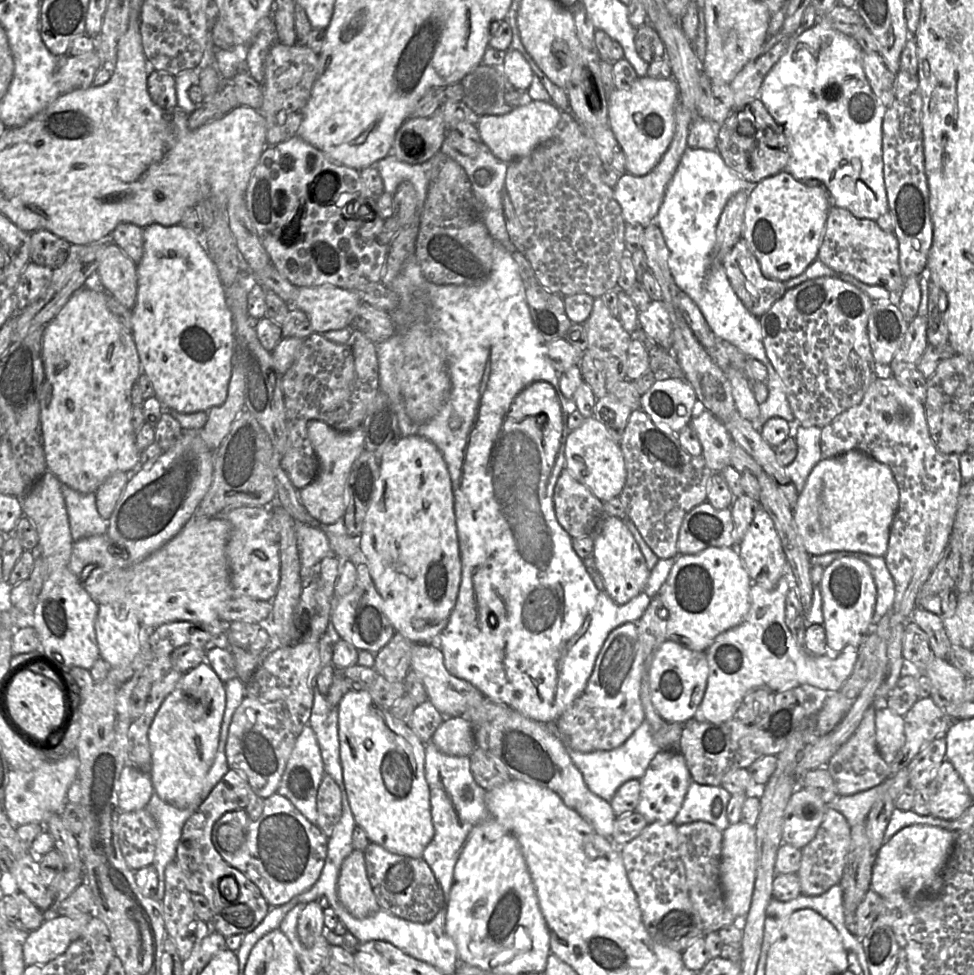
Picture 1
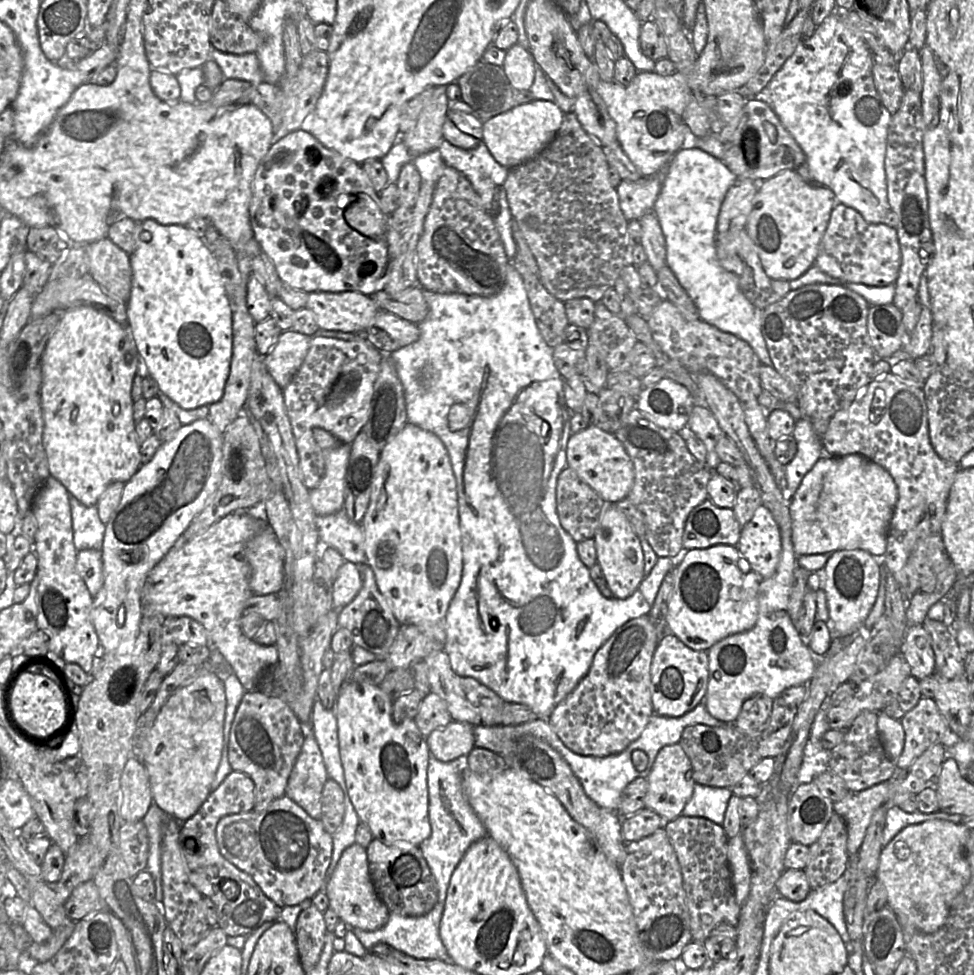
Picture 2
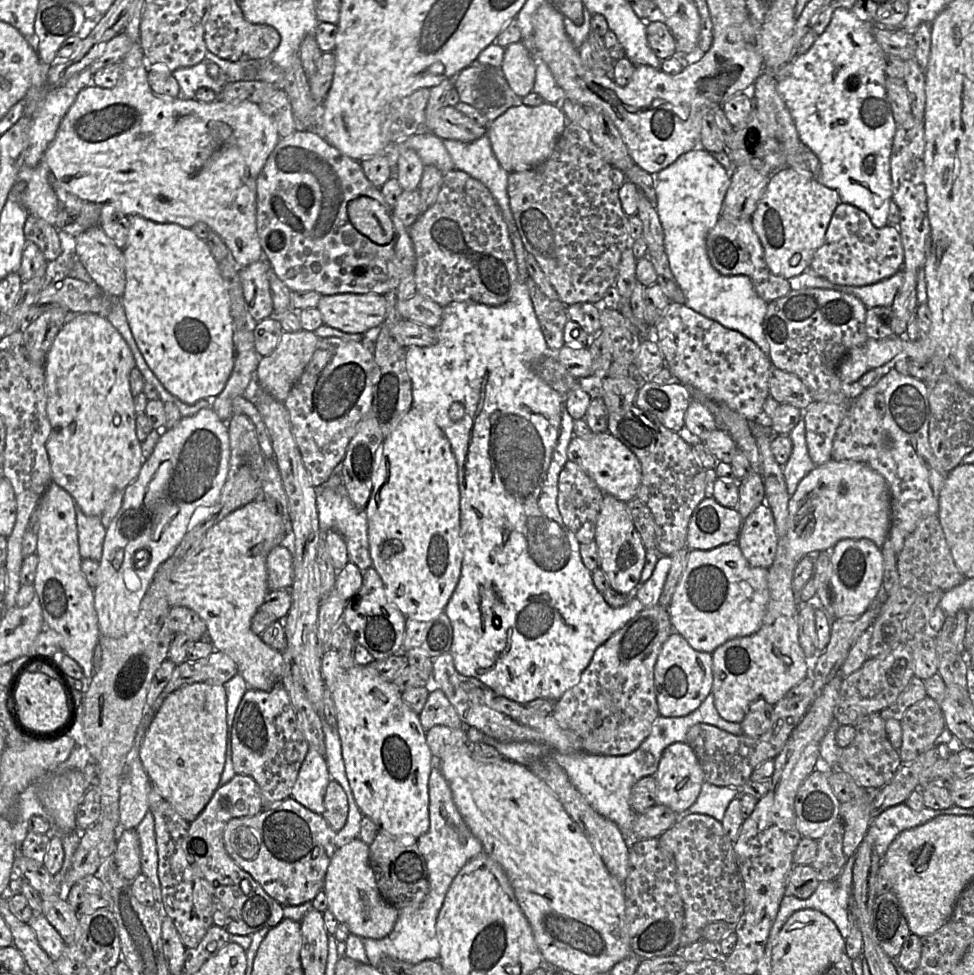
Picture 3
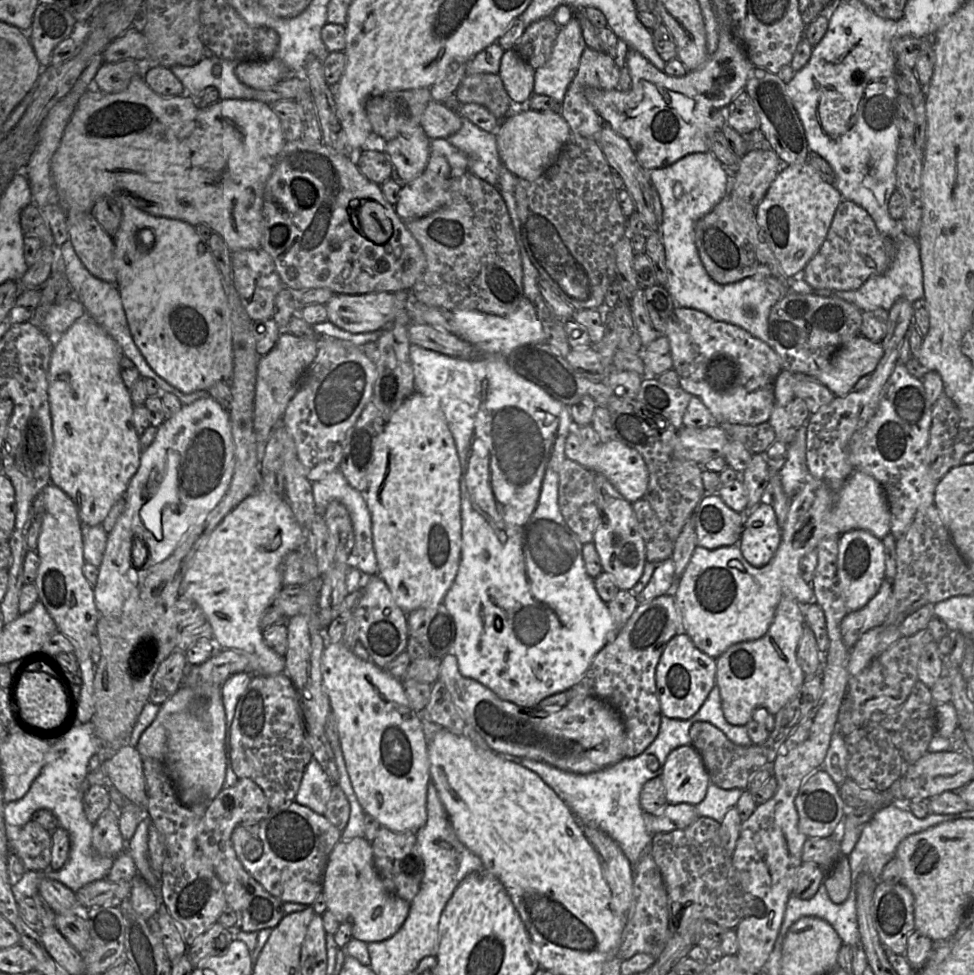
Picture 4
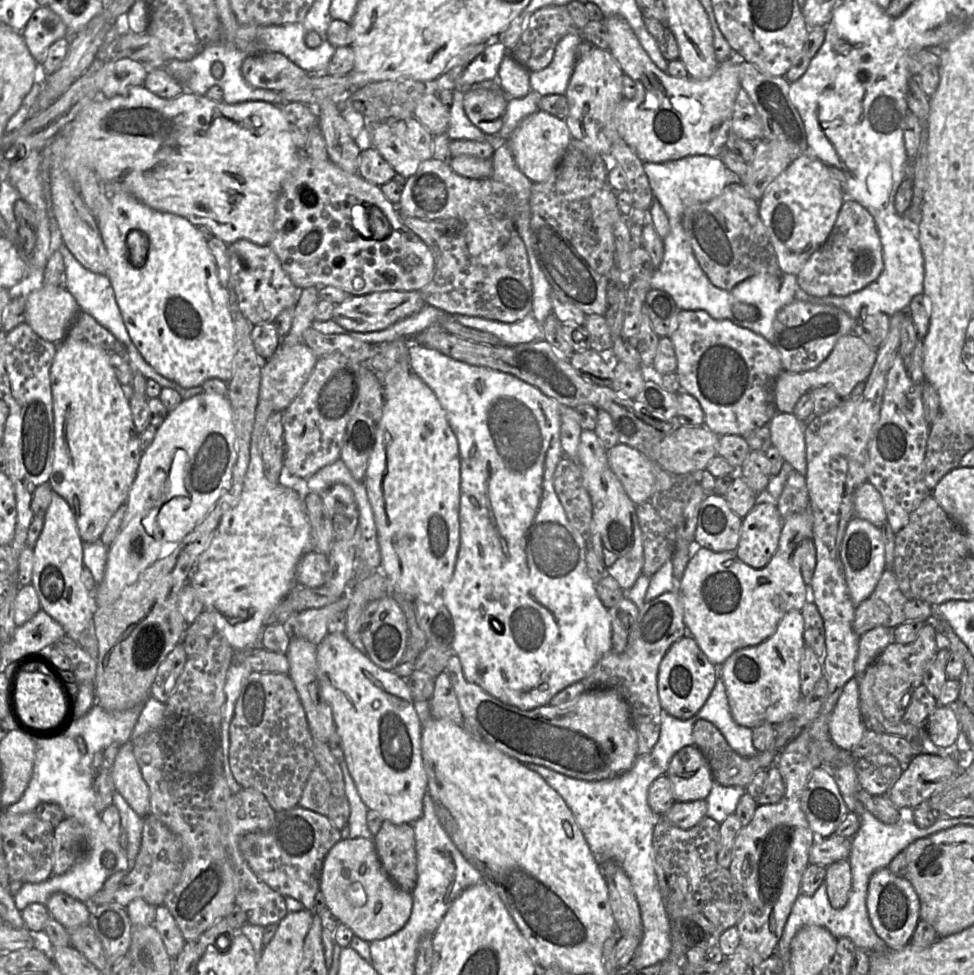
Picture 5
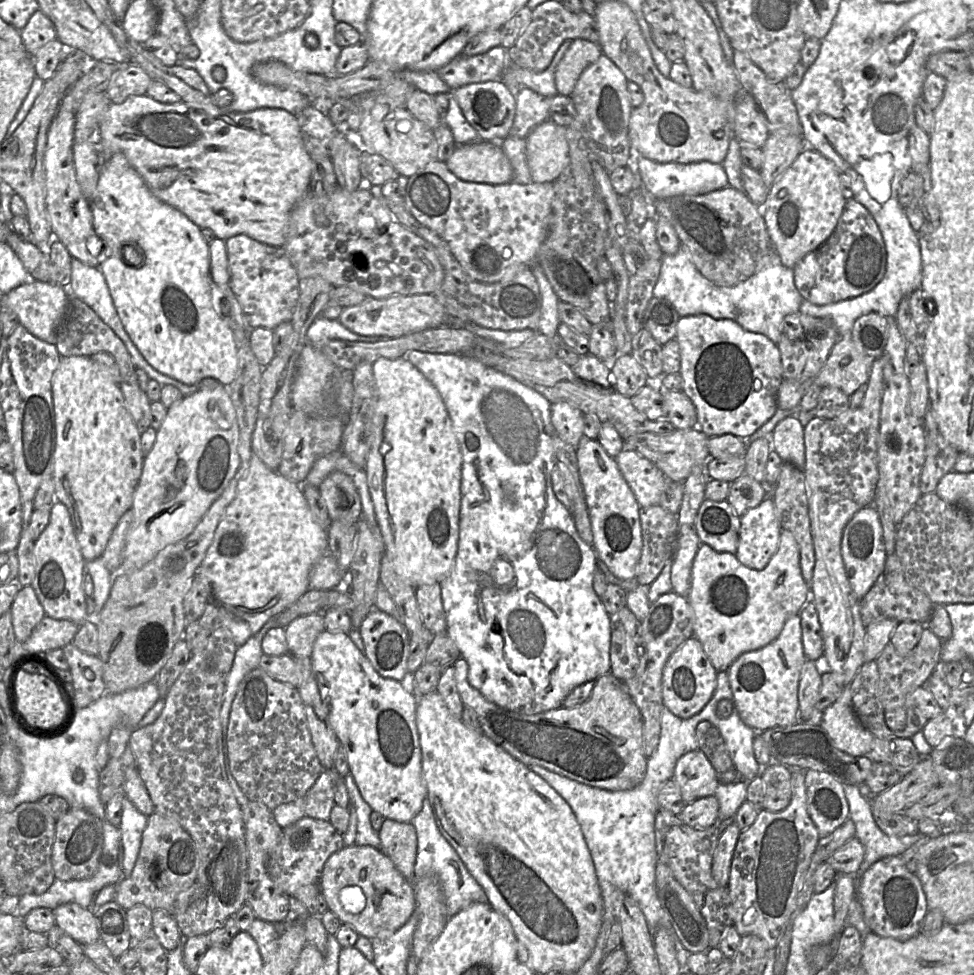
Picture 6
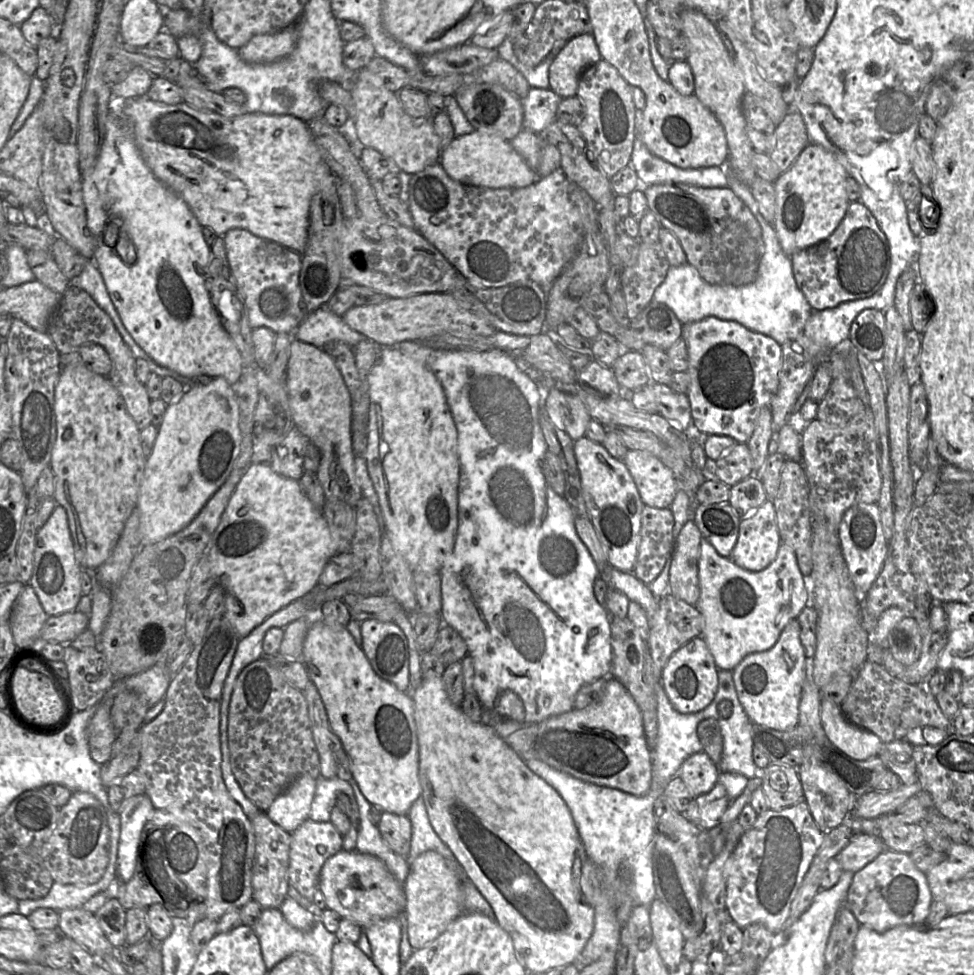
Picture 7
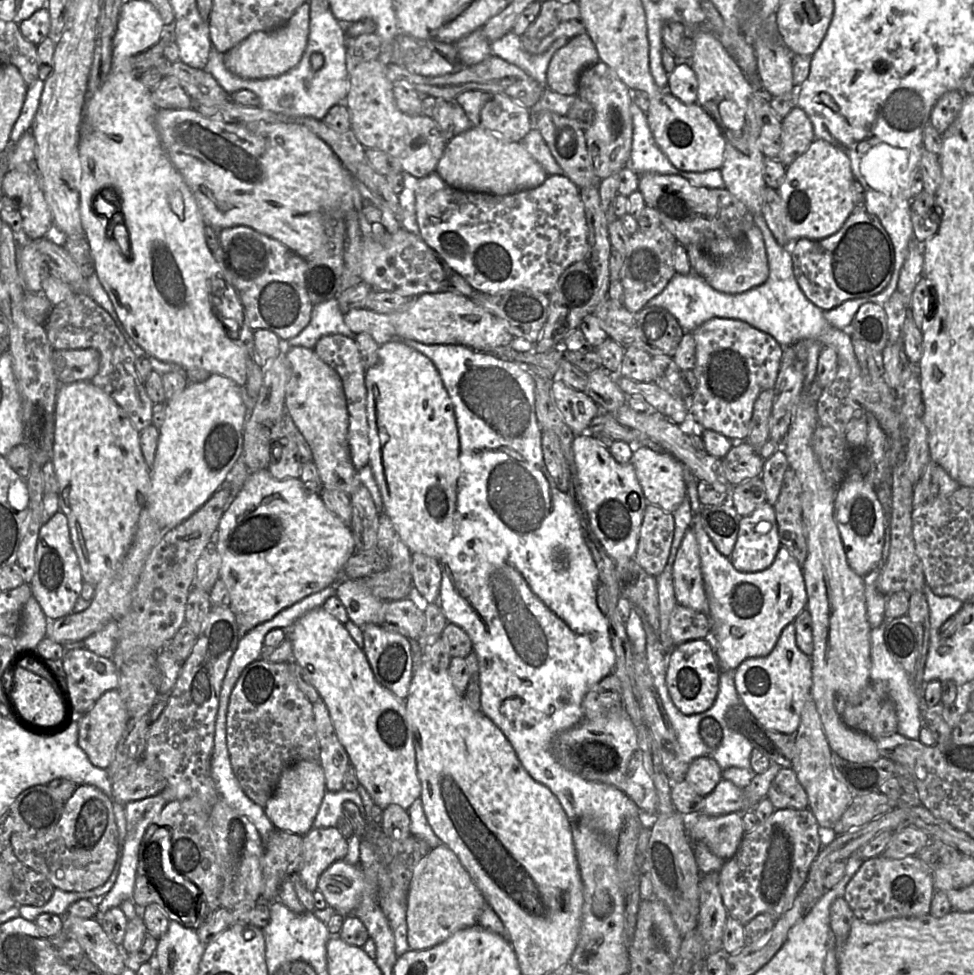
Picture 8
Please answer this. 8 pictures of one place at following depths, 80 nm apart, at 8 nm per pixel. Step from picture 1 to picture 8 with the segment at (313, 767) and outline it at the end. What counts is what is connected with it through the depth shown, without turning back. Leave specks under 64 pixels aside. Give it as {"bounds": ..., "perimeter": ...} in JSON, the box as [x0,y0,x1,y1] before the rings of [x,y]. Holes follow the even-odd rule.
{"bounds":[313,789,366,828],"perimeter":[[[342,789],[337,792],[326,790],[313,826],[315,828],[336,827],[339,818],[343,815],[342,805],[345,801],[353,802],[358,807],[361,816],[366,818],[364,805],[357,790]]]}

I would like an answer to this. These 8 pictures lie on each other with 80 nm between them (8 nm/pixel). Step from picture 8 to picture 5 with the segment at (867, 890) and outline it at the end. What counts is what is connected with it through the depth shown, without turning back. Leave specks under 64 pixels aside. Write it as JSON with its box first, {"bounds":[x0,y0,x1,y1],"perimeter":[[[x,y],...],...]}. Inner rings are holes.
{"bounds":[866,868,920,950],"perimeter":[[[888,868],[876,871],[869,880],[866,906],[873,929],[890,949],[902,950],[910,944],[920,920],[920,900],[906,878],[894,875]]]}

